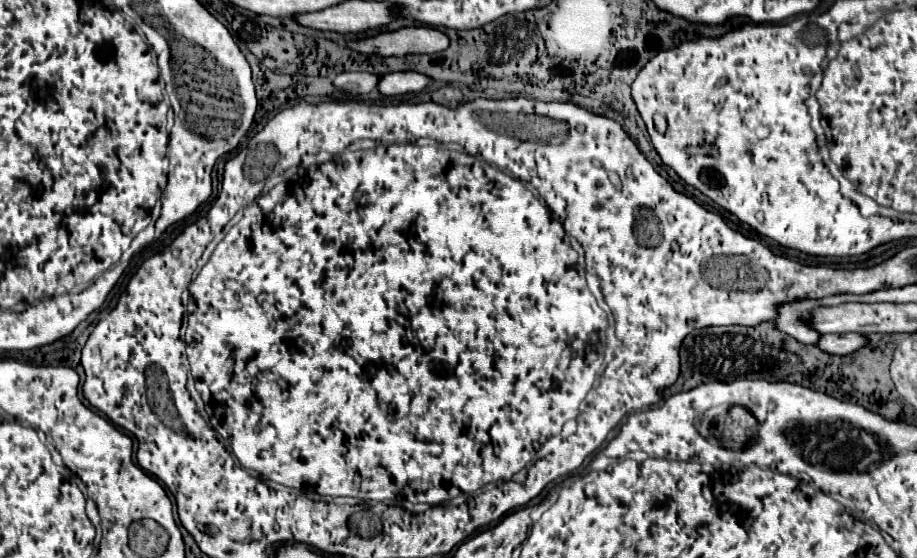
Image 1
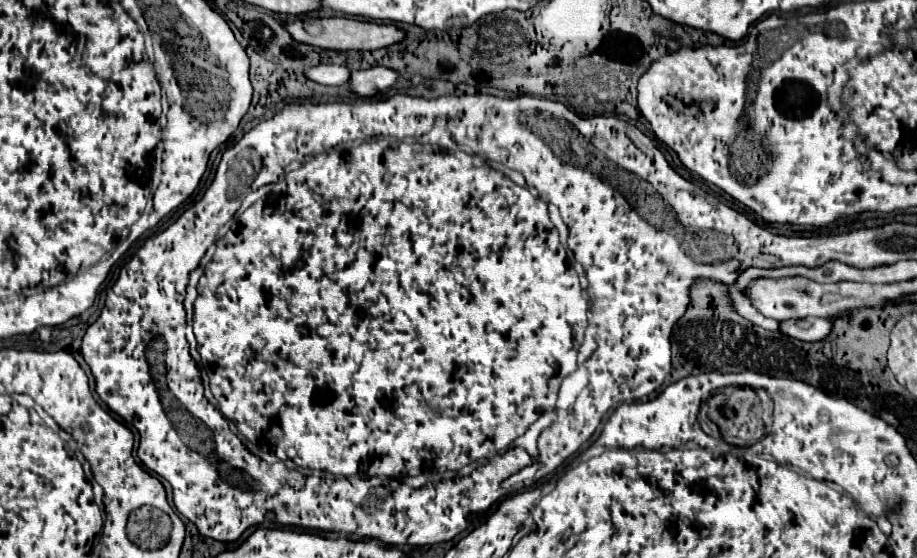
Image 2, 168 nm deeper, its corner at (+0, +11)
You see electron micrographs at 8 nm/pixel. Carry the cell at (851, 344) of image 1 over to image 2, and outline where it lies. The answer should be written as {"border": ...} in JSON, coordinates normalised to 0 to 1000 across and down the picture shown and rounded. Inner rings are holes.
{"border":[[[877,570],[877,573],[855,573],[853,595],[872,606],[877,613],[892,613],[899,609],[907,595],[907,573],[894,573],[894,570]]]}

